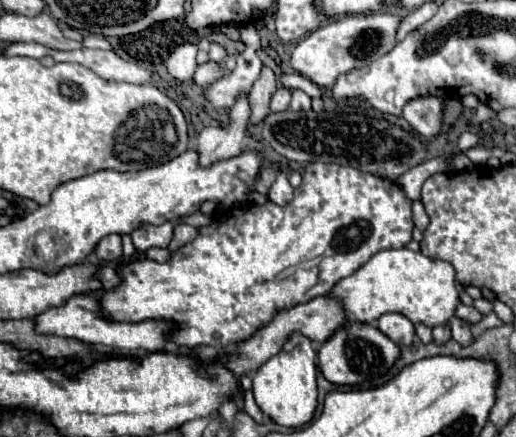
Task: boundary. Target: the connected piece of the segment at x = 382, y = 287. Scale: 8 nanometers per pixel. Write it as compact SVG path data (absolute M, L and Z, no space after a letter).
M386 249L376 253L354 275L338 281L328 297L340 299L346 319L370 323L384 313L402 313L412 323L424 323L428 327L446 325L454 317L454 309L460 303L458 285L454 281L454 267L448 261L436 261L420 251L410 249Z

